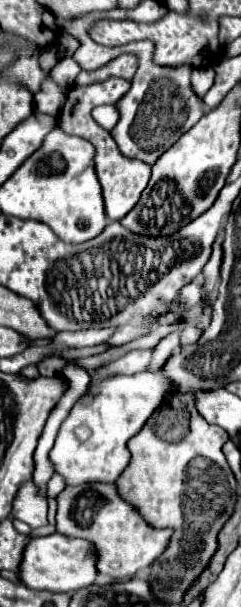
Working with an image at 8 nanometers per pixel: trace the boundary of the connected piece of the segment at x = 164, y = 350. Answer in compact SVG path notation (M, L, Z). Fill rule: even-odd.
M172 332L164 340L160 340L160 344L156 346L156 352L154 352L150 370L152 372L158 372L158 368L162 366L162 362L168 360L168 356L172 356L172 352L174 352L176 346L180 346L180 332Z

